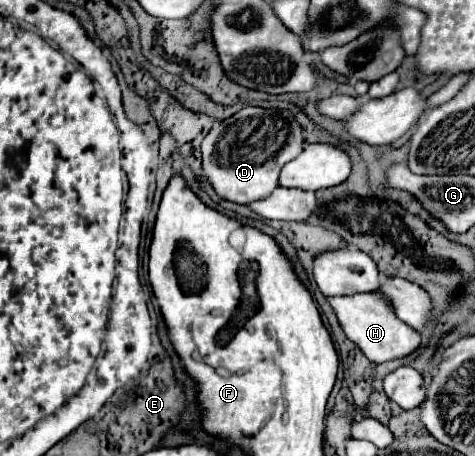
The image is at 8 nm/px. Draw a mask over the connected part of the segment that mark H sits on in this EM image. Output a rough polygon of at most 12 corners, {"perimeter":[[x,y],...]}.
{"perimeter":[[381,293],[327,297],[373,363],[407,357],[421,335]]}

